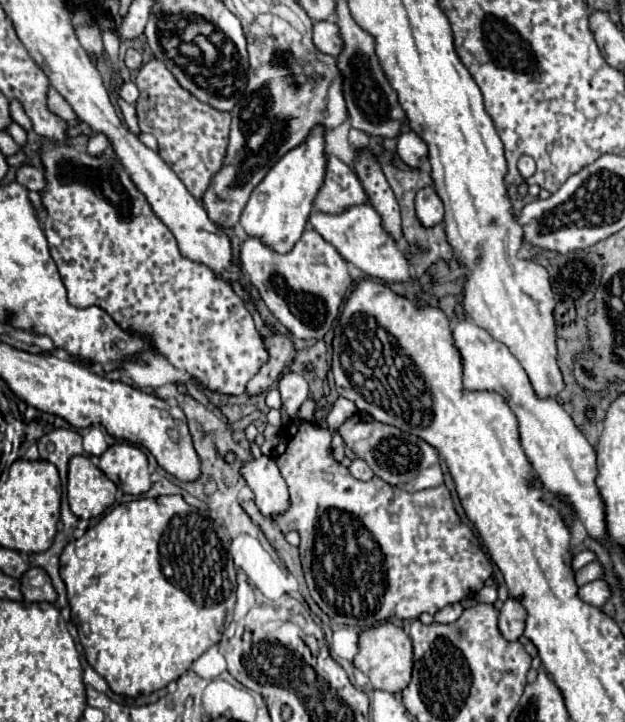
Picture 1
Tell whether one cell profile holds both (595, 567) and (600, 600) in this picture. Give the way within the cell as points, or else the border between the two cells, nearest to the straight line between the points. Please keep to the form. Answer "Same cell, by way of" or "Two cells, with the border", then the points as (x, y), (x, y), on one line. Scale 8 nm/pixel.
Two cells, with the border (579, 586), (587, 585), (588, 583), (592, 583), (592, 581), (597, 581), (598, 579), (603, 579)

